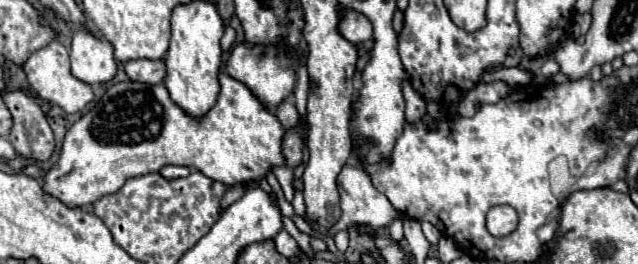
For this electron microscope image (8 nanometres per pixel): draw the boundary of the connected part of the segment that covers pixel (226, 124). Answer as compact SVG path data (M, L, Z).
M226 71L218 73L218 83L220 83L220 93L216 97L216 103L200 119L182 111L170 99L164 83L146 85L146 83L126 81L126 83L112 85L102 95L102 99L68 129L56 167L52 167L40 179L42 191L60 199L66 207L84 207L98 201L102 195L116 193L126 183L126 179L160 171L164 165L194 167L202 171L206 177L214 181L222 181L230 187L244 181L256 183L272 169L272 165L284 165L284 157L280 149L284 129L276 119L276 115L270 113L244 83L238 83Z

